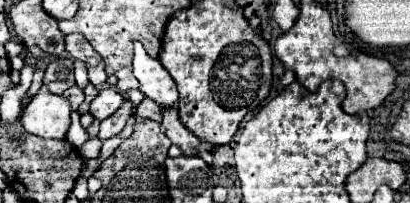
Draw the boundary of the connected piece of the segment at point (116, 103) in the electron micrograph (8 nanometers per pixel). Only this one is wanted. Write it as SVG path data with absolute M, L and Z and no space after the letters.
M105 87L99 91L99 95L93 99L91 103L91 113L95 115L95 119L103 121L105 117L113 115L123 103L123 95L115 89L115 87Z

